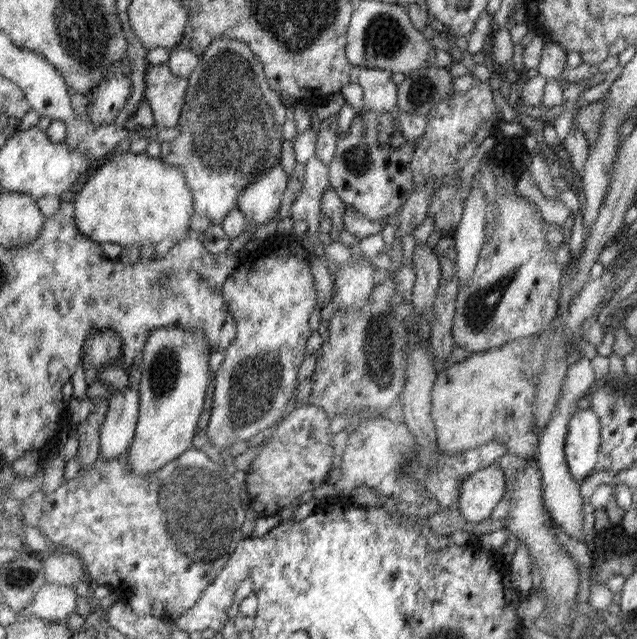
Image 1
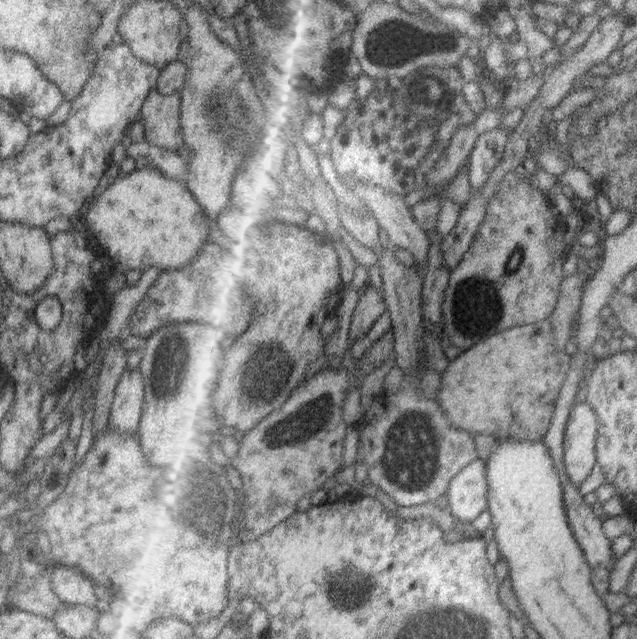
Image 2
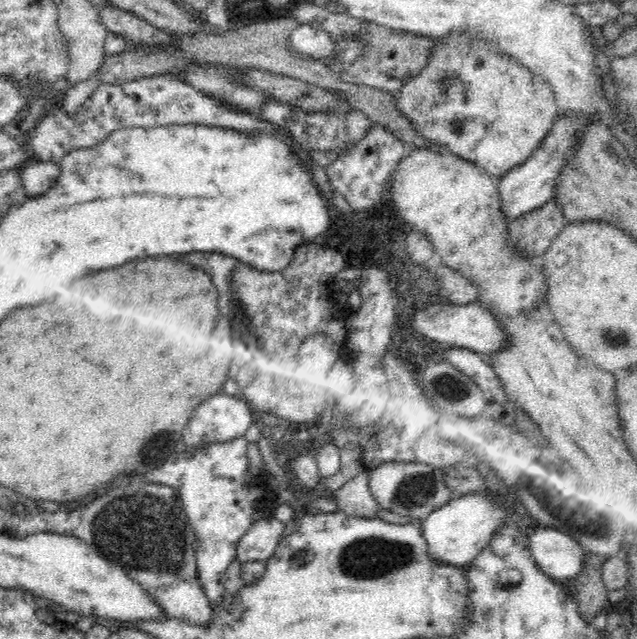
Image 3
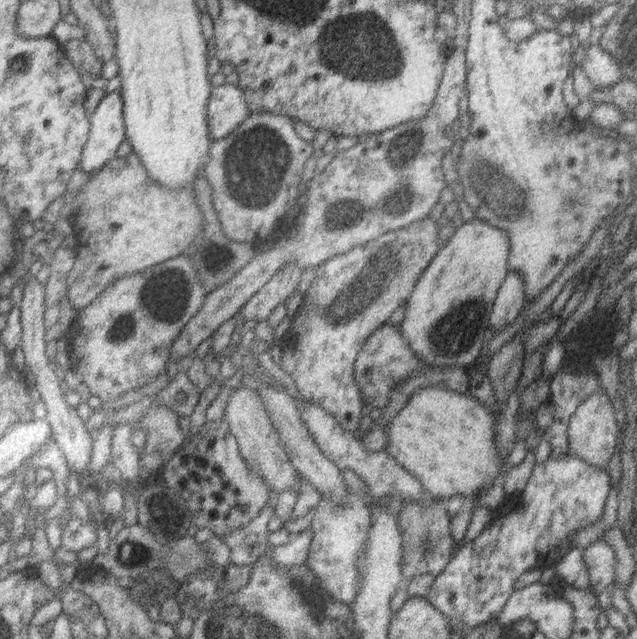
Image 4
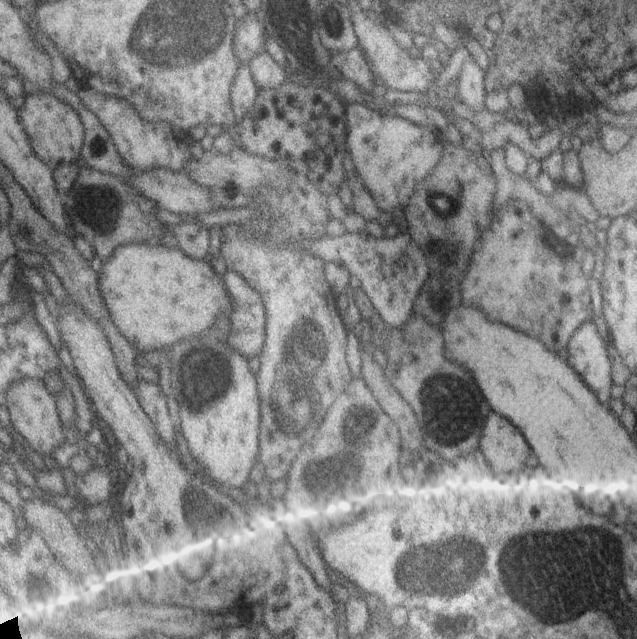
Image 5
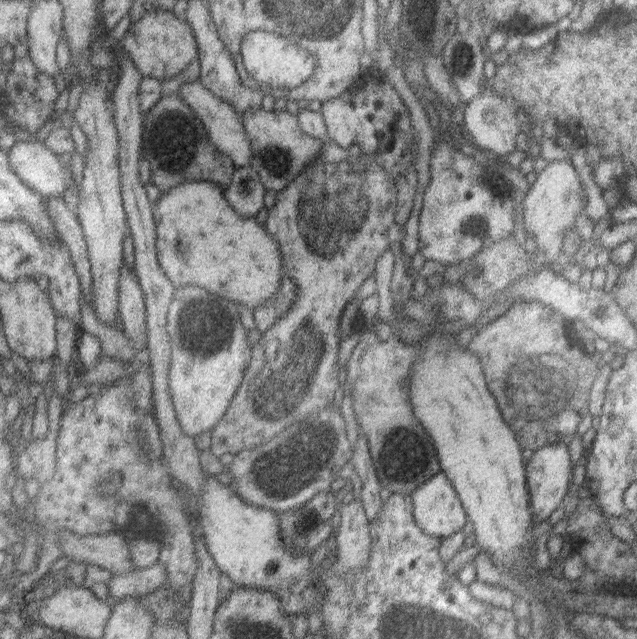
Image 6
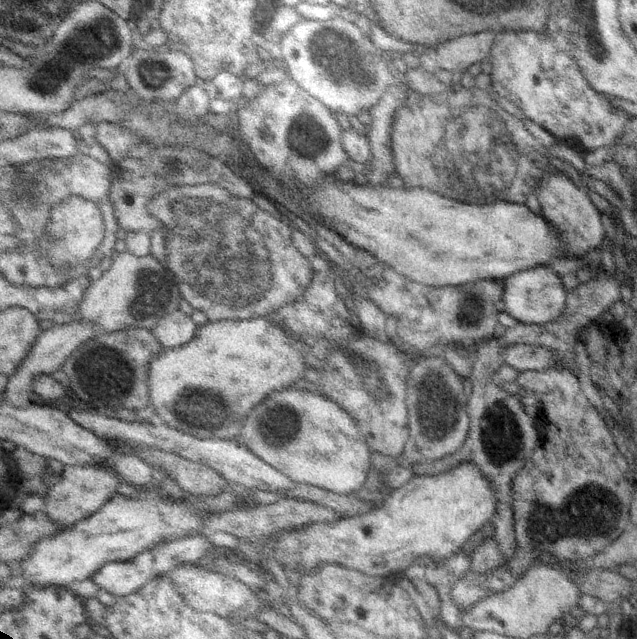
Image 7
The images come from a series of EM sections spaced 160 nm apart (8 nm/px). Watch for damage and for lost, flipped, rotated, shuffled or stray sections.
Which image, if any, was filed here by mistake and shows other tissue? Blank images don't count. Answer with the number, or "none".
3

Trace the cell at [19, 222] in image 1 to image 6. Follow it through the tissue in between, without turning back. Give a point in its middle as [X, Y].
[29, 320]

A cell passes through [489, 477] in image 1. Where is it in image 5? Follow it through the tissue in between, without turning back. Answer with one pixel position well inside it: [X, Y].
[502, 444]

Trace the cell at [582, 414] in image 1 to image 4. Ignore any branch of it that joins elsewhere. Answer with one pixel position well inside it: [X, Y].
[107, 127]

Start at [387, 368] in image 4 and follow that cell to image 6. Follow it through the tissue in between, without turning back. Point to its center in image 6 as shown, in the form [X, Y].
[267, 316]

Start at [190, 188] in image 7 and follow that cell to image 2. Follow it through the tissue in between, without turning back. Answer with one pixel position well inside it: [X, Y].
[294, 273]

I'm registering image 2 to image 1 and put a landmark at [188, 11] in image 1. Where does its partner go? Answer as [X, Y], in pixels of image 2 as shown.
[186, 18]

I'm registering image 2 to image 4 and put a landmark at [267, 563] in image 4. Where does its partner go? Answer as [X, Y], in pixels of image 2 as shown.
[319, 63]

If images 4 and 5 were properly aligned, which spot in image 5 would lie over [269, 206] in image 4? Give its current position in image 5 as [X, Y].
[417, 384]

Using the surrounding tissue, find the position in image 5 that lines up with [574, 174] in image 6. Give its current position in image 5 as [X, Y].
[486, 85]

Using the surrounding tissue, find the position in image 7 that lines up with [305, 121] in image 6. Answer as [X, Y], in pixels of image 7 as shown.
[134, 245]

